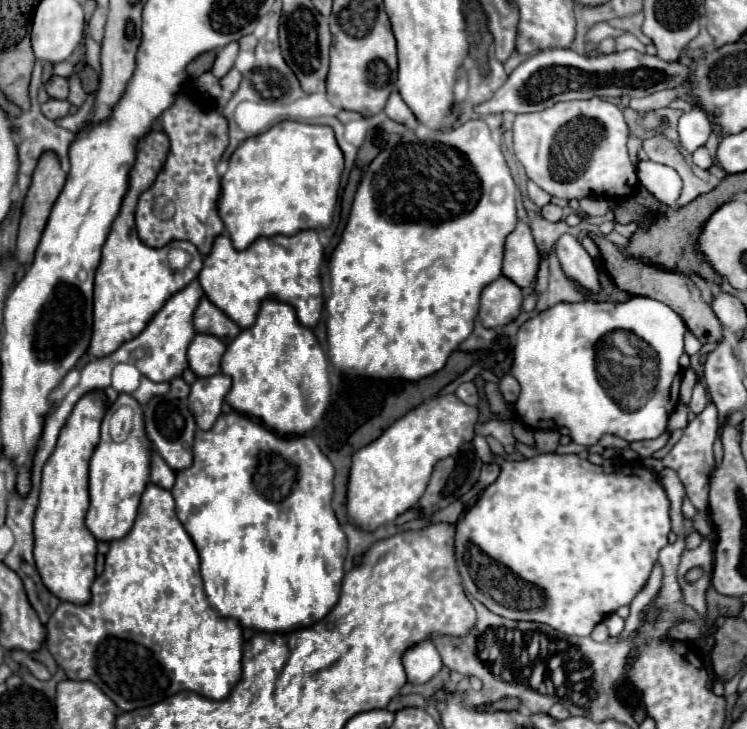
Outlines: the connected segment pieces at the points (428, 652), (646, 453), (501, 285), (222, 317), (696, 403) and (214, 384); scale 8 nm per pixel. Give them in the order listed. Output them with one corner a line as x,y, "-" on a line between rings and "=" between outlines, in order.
430,640
420,642
414,648
406,650
402,662
404,662
406,674
408,674
408,682
412,682
412,684
424,684
424,682
432,680
442,668
438,650
434,648
434,644
=
666,430
660,438
654,438
654,440
640,440
640,442
632,442
632,450
636,450
640,454
640,458
650,458
654,452
658,452
660,448
666,446
668,438
670,438
670,430
=
506,276
496,278
482,290
478,318
486,328
506,326
520,314
522,290
=
202,296
196,312
194,312
194,328
196,332
214,332
224,342
234,340
238,336
240,326
230,320
218,306
214,306
206,296
=
696,382
694,392
692,392
692,400
690,400
690,410
698,414
698,412
702,412
702,410
706,408
708,402
709,396
706,388
704,388
700,382
=
222,372
206,378
196,378
196,382
190,388
188,408
190,412
194,412
198,428
210,430
214,426
214,420
222,410
224,396
228,394
230,386
232,378

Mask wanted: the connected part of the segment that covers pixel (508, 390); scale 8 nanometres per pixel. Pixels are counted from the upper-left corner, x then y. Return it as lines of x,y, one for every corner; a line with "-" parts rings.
504,376
500,382
500,394
506,402
514,402
518,398
518,382
512,376

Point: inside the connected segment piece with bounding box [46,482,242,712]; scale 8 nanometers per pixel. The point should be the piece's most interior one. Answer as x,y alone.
148,629

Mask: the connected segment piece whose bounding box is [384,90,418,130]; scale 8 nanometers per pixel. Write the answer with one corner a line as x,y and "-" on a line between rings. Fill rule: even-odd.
394,90
394,92
390,94
390,98
388,98
388,102
386,102
384,112
388,114
388,118
392,118
392,120
396,120
396,122
406,124
410,130
414,130
414,128
418,126
418,120
416,120
416,116
414,116
414,112
412,112
412,110
408,108
408,104
400,98
398,90

